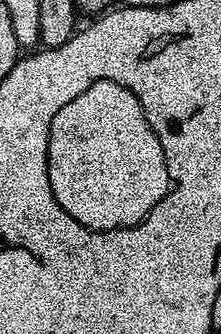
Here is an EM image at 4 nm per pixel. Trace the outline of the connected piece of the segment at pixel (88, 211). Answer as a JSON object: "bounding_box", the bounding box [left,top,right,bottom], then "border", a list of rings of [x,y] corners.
{"bounding_box":[47,80,171,232],"border":[[[95,80],[51,119],[47,177],[62,210],[92,232],[132,228],[171,187],[160,136],[154,134],[141,103],[120,83]]]}

